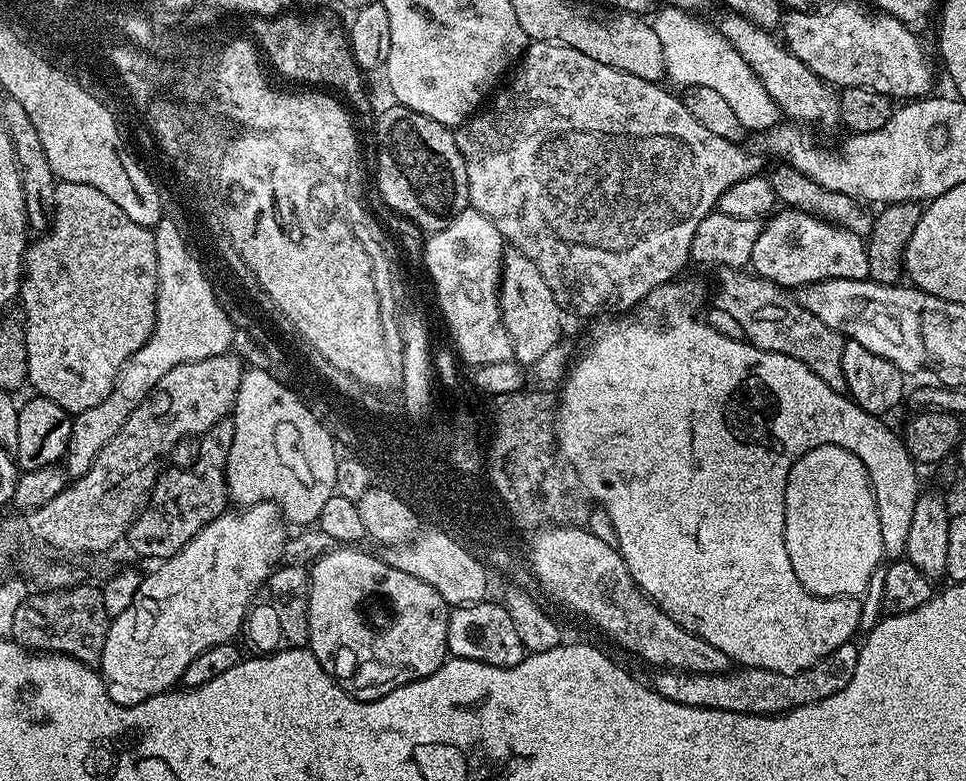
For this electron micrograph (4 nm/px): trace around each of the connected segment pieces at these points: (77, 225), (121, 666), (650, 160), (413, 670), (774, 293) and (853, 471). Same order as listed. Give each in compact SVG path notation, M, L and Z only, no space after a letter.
M60 182L56 186L56 213L52 215L52 226L47 232L37 235L35 239L28 245L28 251L24 253L24 274L20 282L20 294L18 297L19 303L25 310L26 316L26 362L28 363L28 377L27 383L31 386L32 392L38 396L44 396L50 402L54 402L58 406L62 406L62 410L66 410L69 414L77 412L85 412L90 410L90 406L98 406L110 394L110 390L116 385L116 378L120 375L120 368L138 351L140 347L150 338L150 334L156 325L156 263L158 262L158 254L154 246L154 232L153 229L143 228L138 226L138 222L130 222L130 218L126 218L126 214L122 209L110 202L110 198L106 198L106 194L102 194L102 190L94 190L94 186L82 186L78 182Z
M271 502L244 506L239 510L226 510L218 518L211 520L205 528L198 530L198 534L194 534L194 538L190 538L190 542L182 550L178 550L178 554L169 556L166 560L159 561L155 565L156 569L149 576L147 573L141 579L138 586L138 594L134 594L134 602L130 602L130 606L126 606L126 610L122 610L122 614L111 617L108 625L106 646L102 646L102 658L98 665L98 671L104 680L106 694L110 694L112 701L115 704L121 704L129 708L146 698L175 689L180 684L180 679L186 670L186 666L190 666L190 662L194 662L194 658L198 658L198 654L210 650L210 646L218 646L219 644L227 644L235 641L237 639L235 636L239 632L241 635L242 629L245 627L248 618L248 608L252 604L252 599L255 598L256 592L268 581L269 574L281 563L284 546L290 539L290 532L287 532L287 530L289 531L286 527L286 521L282 515L281 508Z
M533 40L507 77L506 83L491 97L487 107L477 111L475 116L469 116L455 129L456 145L466 162L469 205L486 214L486 218L498 226L505 241L515 251L526 254L534 266L538 266L542 278L546 278L546 286L550 286L561 309L568 311L569 308L580 316L596 316L603 308L608 312L624 312L634 307L639 300L640 303L647 301L648 295L655 288L672 283L683 273L680 271L684 267L689 267L690 242L694 242L694 230L698 230L698 222L714 211L722 194L726 194L734 182L757 171L755 158L746 149L740 148L744 146L726 138L718 138L718 134L710 134L710 130L706 130L706 126L702 126L702 122L698 122L698 118L686 110L679 95L671 96L660 87L664 86L634 78L634 74L619 72L610 66L602 66L602 62L594 62L594 58L582 54L582 50L574 50L565 44Z
M336 546L311 565L312 585L308 595L308 648L314 654L314 658L318 658L320 665L332 675L332 679L354 699L377 700L390 694L390 690L398 690L398 686L406 686L410 682L434 674L434 670L438 670L438 666L444 664L449 655L448 614L450 608L434 590L434 586L426 586L426 582L418 578L410 578L410 574L402 574L402 570L394 570L394 566L390 566L379 555L371 556L368 552L359 552L360 550L356 546Z
M722 268L715 273L716 296L718 307L734 314L738 326L744 331L743 339L754 345L758 350L786 354L790 358L800 360L826 386L835 392L847 393L846 378L842 374L842 350L845 337L839 332L830 330L826 322L818 322L814 314L810 314L799 303L792 304L764 304L764 300L776 300L780 296L779 283L776 280L767 280L765 276L749 274L735 268Z
M823 444L800 456L787 479L784 513L790 564L808 593L843 599L867 592L885 550L871 476L857 455L837 444Z

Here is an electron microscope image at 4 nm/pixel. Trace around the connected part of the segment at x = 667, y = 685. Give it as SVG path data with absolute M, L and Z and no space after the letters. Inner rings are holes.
M849 642L838 650L826 654L814 666L794 674L778 674L774 670L737 667L727 672L698 674L680 672L677 668L662 668L653 671L650 687L670 702L685 704L691 708L717 708L727 712L749 712L751 716L779 716L798 706L817 704L830 694L838 694L850 678L854 678L854 666L858 666L859 647Z

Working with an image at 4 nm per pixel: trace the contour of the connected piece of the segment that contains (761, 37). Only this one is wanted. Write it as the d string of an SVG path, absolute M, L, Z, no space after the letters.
M728 12L718 23L718 31L748 63L762 86L766 86L766 94L770 94L789 121L800 126L813 124L816 128L832 128L840 124L840 98L833 85L825 84L806 65L798 62L798 58L794 58L794 54L777 37L777 41L772 37L773 33L769 29L760 28L737 12Z

